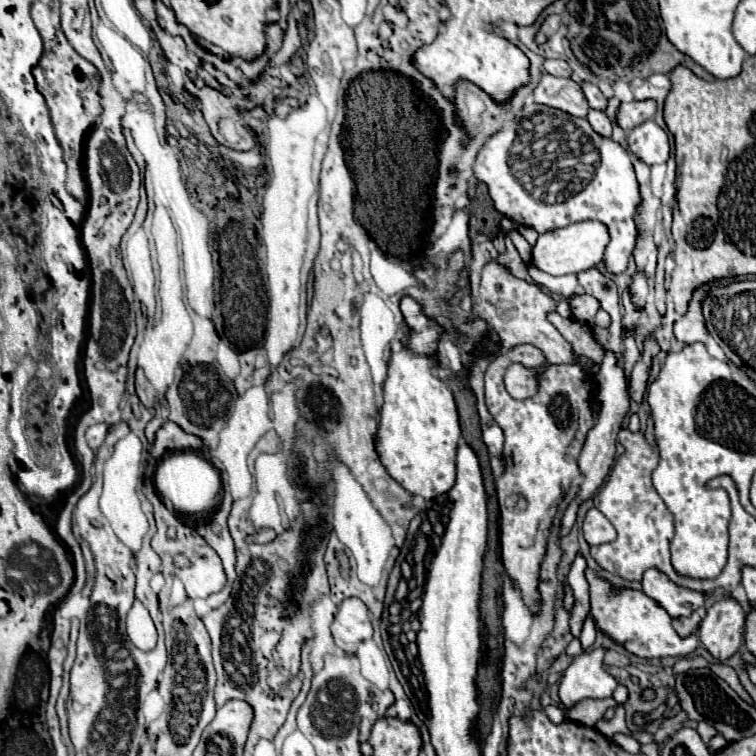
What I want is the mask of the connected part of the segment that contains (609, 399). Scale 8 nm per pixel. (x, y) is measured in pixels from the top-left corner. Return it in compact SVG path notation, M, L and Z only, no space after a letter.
M605 352L605 358L601 362L601 368L599 368L599 374L595 376L595 392L597 392L597 398L601 402L601 412L599 412L599 420L595 422L595 426L589 430L587 434L587 440L585 440L585 446L581 450L581 458L579 458L579 470L583 474L583 484L577 492L577 496L571 500L571 504L565 508L563 512L563 518L561 518L561 532L559 536L567 536L577 520L577 510L579 506L589 500L597 488L603 484L605 476L609 474L609 468L613 464L613 456L615 456L615 440L617 440L617 432L621 428L621 420L623 416L627 414L629 410L629 390L627 390L627 382L625 382L625 376L623 376L623 368L617 366L615 362L615 356L611 352Z

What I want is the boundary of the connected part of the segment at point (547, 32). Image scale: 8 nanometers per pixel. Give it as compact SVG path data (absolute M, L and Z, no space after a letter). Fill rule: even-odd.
M551 14L551 16L547 16L547 18L543 20L543 24L541 24L539 32L535 34L535 42L537 42L537 44L543 44L543 42L547 42L547 38L549 38L551 34L555 34L555 32L559 30L559 26L561 26L561 18L559 18L557 14Z

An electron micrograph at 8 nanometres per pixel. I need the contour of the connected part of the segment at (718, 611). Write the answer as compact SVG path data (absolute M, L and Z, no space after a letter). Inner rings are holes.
M723 598L707 608L707 616L699 626L699 640L717 660L731 658L743 640L745 612L733 598Z

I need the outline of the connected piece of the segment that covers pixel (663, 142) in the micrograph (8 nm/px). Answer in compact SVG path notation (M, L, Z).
M647 120L641 126L633 128L627 136L627 146L631 154L647 166L665 164L671 150L665 130L659 128L653 120Z

